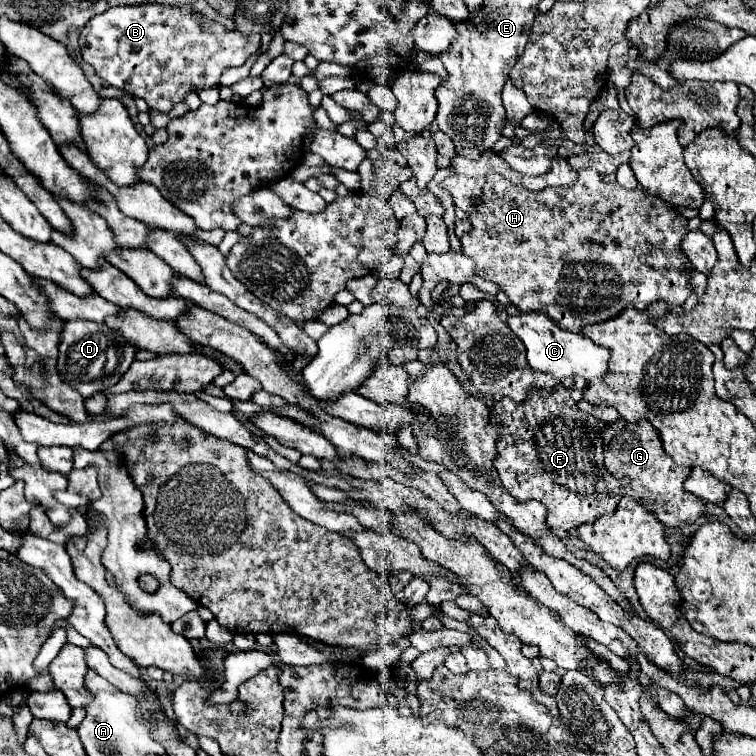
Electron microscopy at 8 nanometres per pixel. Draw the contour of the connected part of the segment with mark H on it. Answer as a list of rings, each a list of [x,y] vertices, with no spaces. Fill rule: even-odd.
[[[580,169],[578,179],[572,187],[548,187],[542,191],[528,191],[526,187],[514,185],[498,173],[490,173],[490,175],[486,175],[486,183],[482,187],[482,199],[476,205],[476,213],[472,213],[468,219],[470,219],[472,229],[462,235],[460,243],[462,243],[462,251],[474,261],[474,273],[496,283],[498,289],[506,293],[508,301],[516,309],[520,309],[520,311],[540,309],[542,313],[546,313],[554,323],[558,323],[566,331],[580,333],[580,329],[584,325],[602,323],[610,317],[616,317],[628,305],[632,305],[636,311],[644,311],[648,305],[652,305],[656,301],[664,301],[666,307],[670,311],[674,311],[676,307],[682,307],[684,301],[692,295],[690,275],[686,271],[686,265],[688,265],[686,255],[682,255],[682,251],[676,255],[676,243],[680,243],[684,233],[688,231],[688,227],[686,227],[688,221],[680,213],[676,213],[668,203],[664,203],[660,197],[646,197],[646,193],[642,193],[642,189],[630,191],[630,189],[620,187],[618,183],[604,183],[602,177],[598,173],[594,173],[594,169]]]

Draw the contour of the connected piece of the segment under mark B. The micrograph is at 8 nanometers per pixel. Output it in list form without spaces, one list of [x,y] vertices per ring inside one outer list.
[[[142,3],[112,7],[96,15],[80,33],[80,55],[112,87],[142,97],[150,109],[168,113],[192,87],[218,87],[226,67],[240,67],[260,49],[258,33],[238,33],[198,15],[190,5]]]

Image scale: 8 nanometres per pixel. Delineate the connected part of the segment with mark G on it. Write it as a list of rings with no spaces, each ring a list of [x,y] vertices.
[[[624,419],[610,421],[602,429],[604,443],[604,463],[614,477],[628,477],[630,483],[624,487],[624,495],[652,509],[656,519],[666,527],[692,525],[704,513],[704,501],[686,493],[684,481],[690,475],[690,467],[678,467],[672,457],[660,445],[658,433],[648,421],[628,423]]]

